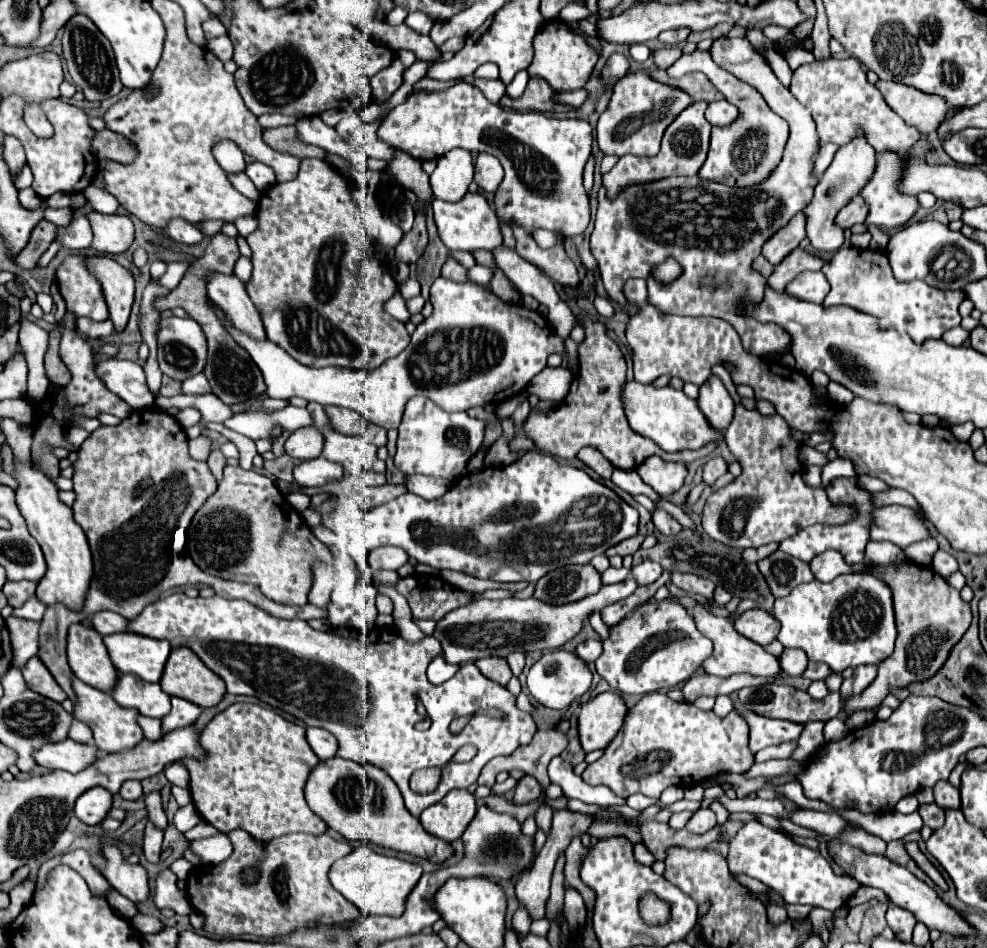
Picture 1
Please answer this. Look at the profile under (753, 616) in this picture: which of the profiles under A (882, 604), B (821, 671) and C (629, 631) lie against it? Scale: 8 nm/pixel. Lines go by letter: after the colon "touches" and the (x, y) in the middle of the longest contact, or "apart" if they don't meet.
A: touches (777, 622)
B: apart
C: apart

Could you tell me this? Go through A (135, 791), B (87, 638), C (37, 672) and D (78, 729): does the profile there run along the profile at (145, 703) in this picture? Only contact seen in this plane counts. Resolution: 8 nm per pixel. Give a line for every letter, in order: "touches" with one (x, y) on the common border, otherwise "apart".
A: apart
B: touches (114, 684)
C: apart
D: apart

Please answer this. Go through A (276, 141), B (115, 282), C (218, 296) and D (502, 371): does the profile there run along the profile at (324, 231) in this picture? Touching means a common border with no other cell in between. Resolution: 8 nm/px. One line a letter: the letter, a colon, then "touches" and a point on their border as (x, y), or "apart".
A: touches (313, 157)
B: apart
C: touches (257, 310)
D: touches (334, 366)

